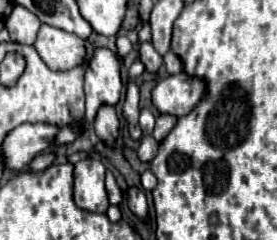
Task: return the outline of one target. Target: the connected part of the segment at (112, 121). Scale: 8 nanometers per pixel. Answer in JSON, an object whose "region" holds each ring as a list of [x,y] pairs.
{"region":[[[103,105],[95,119],[95,133],[97,137],[111,149],[115,149],[115,141],[119,137],[119,119],[113,107]]]}

